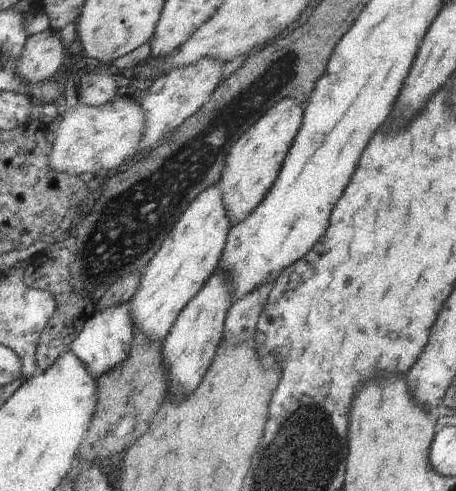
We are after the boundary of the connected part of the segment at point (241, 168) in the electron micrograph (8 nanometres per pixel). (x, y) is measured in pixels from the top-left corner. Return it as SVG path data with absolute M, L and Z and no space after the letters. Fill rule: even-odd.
M283 99L281 103L277 103L272 110L259 118L233 146L219 183L232 227L245 221L272 190L277 178L280 177L289 149L303 125L305 114L305 104L297 103L296 99Z

